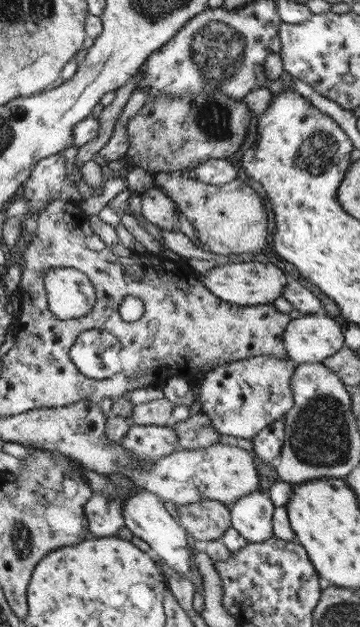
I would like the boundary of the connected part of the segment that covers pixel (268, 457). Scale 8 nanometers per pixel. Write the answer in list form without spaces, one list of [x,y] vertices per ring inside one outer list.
[[[282,418],[268,424],[255,434],[252,440],[253,458],[273,464],[280,454],[283,445],[284,421]]]

